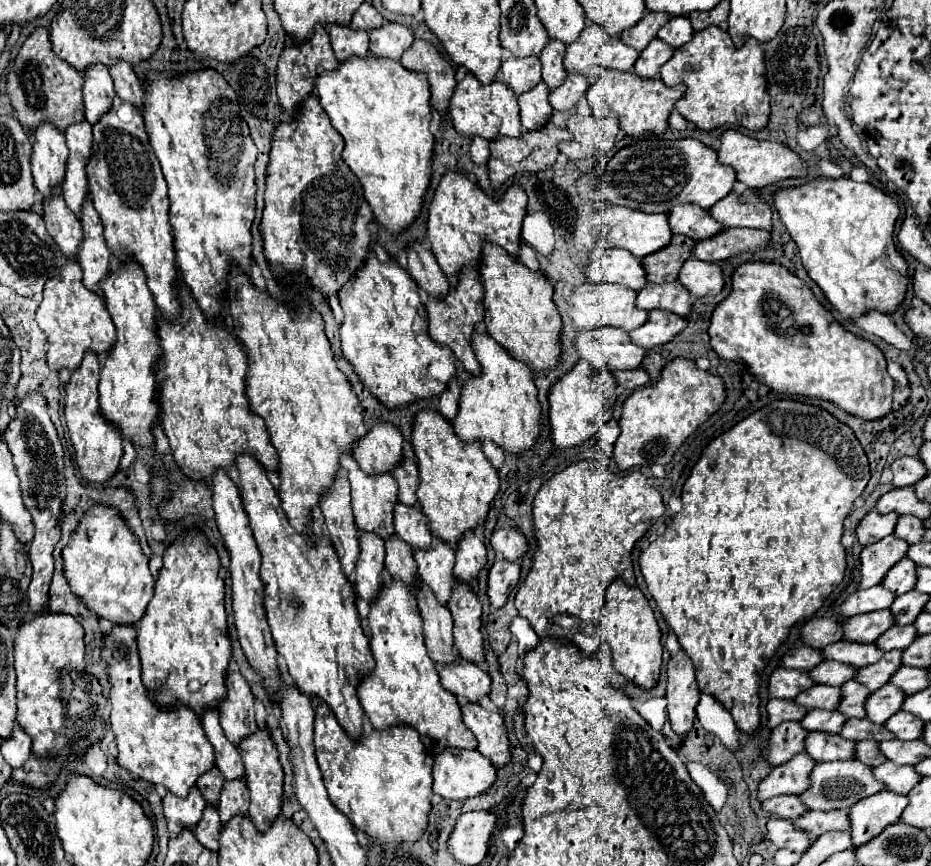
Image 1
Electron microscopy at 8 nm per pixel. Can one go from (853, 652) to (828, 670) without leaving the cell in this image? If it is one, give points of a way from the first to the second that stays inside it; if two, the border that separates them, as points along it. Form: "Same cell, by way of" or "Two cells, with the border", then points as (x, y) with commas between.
Two cells, with the border (823, 660), (839, 661), (840, 663), (845, 663), (846, 665), (854, 666), (857, 670)

